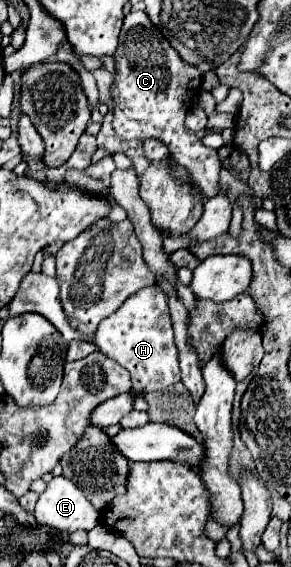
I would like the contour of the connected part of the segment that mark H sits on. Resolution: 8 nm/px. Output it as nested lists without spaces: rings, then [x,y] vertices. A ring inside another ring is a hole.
[[[154,284],[134,296],[130,296],[114,314],[104,318],[96,330],[94,342],[100,352],[124,366],[132,376],[132,388],[136,392],[164,390],[180,382],[178,348],[172,336],[170,312],[164,292]]]

